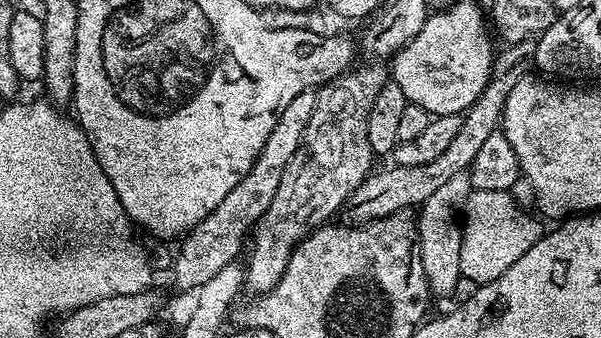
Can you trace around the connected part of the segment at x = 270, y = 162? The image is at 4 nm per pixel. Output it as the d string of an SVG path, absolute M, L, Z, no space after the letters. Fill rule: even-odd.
M302 90L288 104L287 110L283 110L283 114L279 114L279 122L275 122L275 130L271 130L267 142L263 142L263 150L259 150L259 158L255 158L255 166L251 166L251 170L247 174L243 174L243 178L239 178L239 182L229 191L227 198L223 198L223 202L219 202L219 206L215 206L215 210L211 210L211 214L207 214L207 218L198 220L185 233L180 241L181 249L178 250L177 257L173 260L173 280L178 284L178 289L181 292L191 290L195 286L203 286L203 282L215 278L215 274L219 274L219 270L223 270L223 266L234 263L240 257L237 255L240 254L241 247L244 244L246 247L247 237L259 222L259 218L263 218L263 210L267 210L267 206L271 206L272 200L275 199L275 193L279 191L279 182L283 178L283 170L287 170L287 162L291 162L291 158L295 158L295 150L299 150L299 142L303 142L303 130L307 130L307 122L311 122L311 114L315 111L316 97L316 91Z

